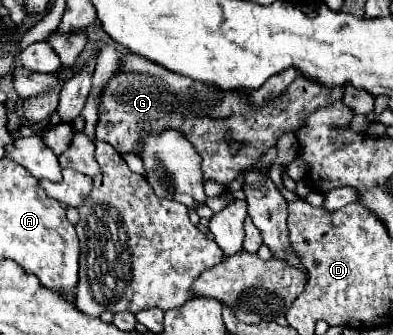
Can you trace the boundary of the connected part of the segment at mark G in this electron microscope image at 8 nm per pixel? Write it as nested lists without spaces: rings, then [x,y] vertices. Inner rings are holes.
[[[129,53],[121,59],[121,71],[103,91],[95,137],[113,145],[119,153],[137,153],[137,135],[141,131],[161,131],[167,127],[179,129],[203,157],[203,177],[227,185],[241,169],[247,169],[275,145],[281,133],[297,133],[297,129],[305,125],[309,113],[315,113],[341,97],[343,89],[325,89],[323,85],[297,77],[281,97],[265,107],[253,109],[239,91],[221,91],[211,85],[201,85],[201,81],[181,77],[145,57]],[[227,139],[243,141],[247,147],[237,155],[231,155]]]

